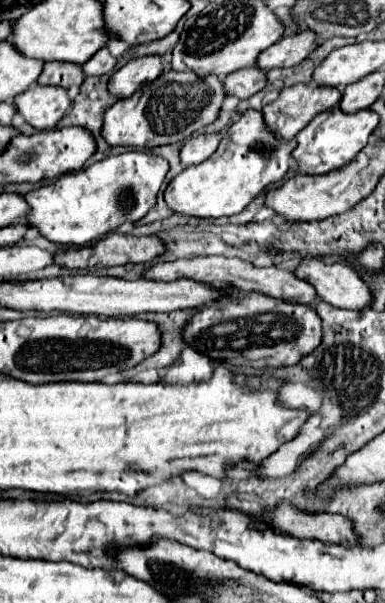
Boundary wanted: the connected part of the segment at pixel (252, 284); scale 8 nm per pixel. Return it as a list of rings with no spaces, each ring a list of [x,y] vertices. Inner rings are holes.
[[[197,257],[197,259],[179,259],[173,263],[159,263],[153,269],[145,273],[149,279],[159,279],[159,281],[175,281],[175,279],[193,279],[193,281],[205,281],[213,287],[221,285],[235,285],[235,289],[241,291],[259,291],[267,293],[271,297],[279,297],[285,301],[295,301],[295,303],[313,303],[317,299],[317,291],[311,283],[299,279],[291,271],[283,271],[277,267],[255,267],[253,263],[241,261],[241,259],[225,259],[225,257]]]

